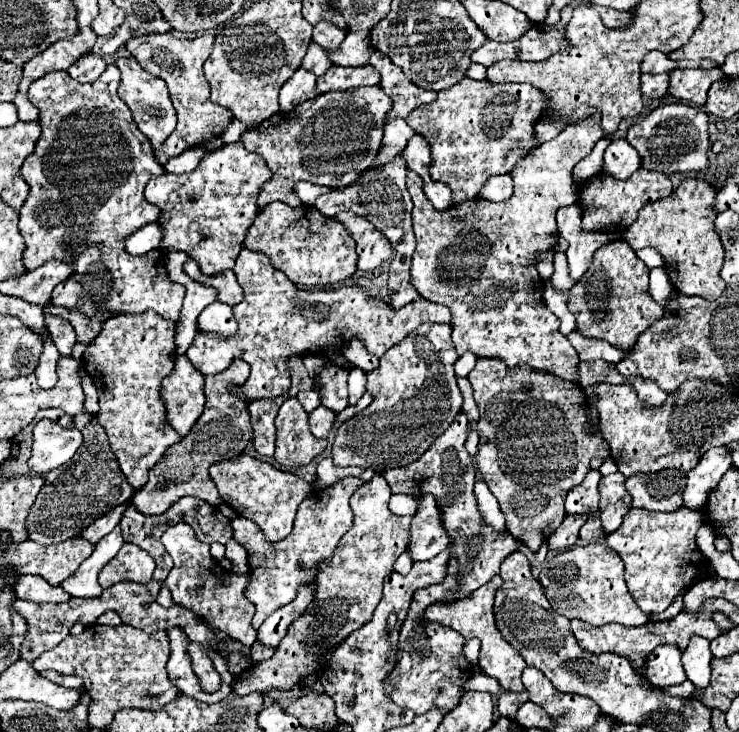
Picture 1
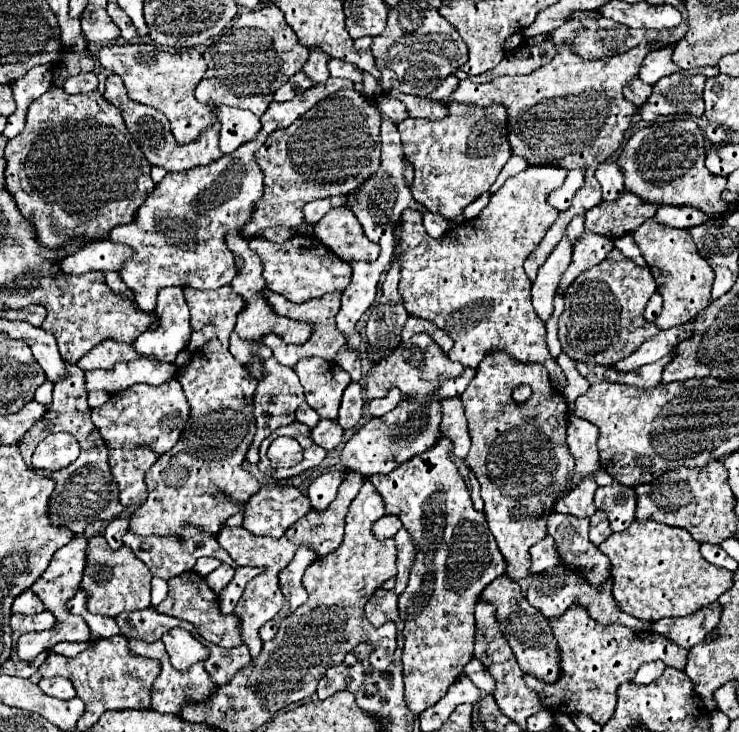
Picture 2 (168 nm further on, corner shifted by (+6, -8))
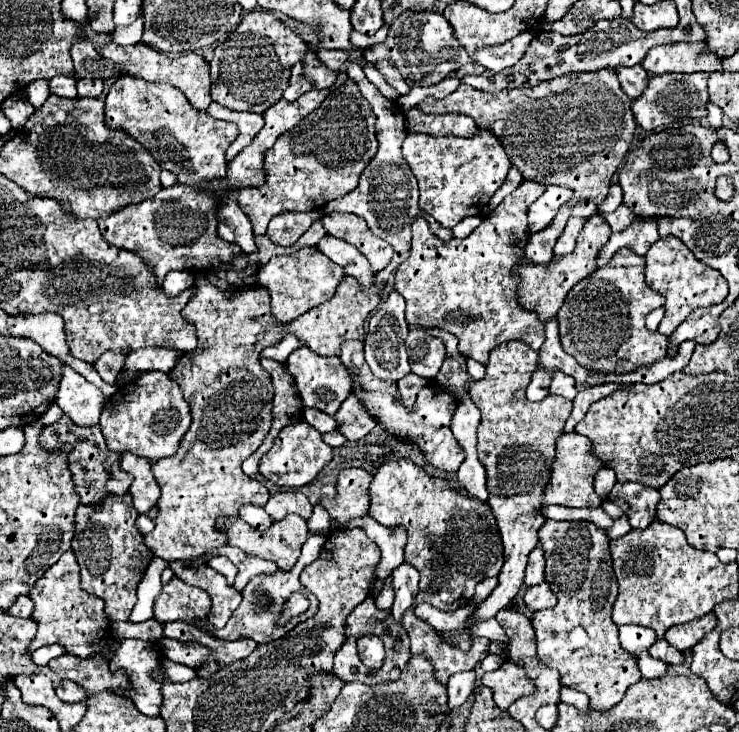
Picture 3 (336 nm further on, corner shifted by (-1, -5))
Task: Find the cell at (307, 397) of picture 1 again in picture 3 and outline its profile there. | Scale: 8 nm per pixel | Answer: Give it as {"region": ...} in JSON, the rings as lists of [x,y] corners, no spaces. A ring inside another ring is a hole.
{"region":[[[304,408],[302,416],[304,416],[304,420],[306,420],[310,426],[314,426],[320,434],[326,434],[326,432],[336,430],[334,418],[332,418],[332,416],[326,416],[326,414],[322,414],[322,412],[314,410],[314,408]]]}

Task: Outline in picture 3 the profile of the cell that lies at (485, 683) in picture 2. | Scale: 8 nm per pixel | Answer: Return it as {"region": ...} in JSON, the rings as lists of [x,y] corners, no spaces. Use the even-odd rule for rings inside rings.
{"region":[[[502,662],[502,666],[494,672],[486,672],[482,676],[482,686],[488,686],[494,692],[494,702],[508,710],[508,706],[528,694],[534,694],[534,684],[526,678],[522,666],[514,666],[514,662]]]}

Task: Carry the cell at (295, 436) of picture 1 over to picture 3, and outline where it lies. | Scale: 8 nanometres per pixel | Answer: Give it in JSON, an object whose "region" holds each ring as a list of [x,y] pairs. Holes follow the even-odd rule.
{"region":[[[298,422],[286,426],[274,440],[274,446],[260,460],[260,474],[282,488],[302,488],[310,484],[318,472],[332,460],[332,448],[324,444],[322,434],[318,434],[308,422]]]}

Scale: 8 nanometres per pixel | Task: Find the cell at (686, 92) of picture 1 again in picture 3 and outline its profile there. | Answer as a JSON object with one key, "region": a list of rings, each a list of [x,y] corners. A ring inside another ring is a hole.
{"region":[[[702,72],[694,74],[648,74],[648,86],[646,90],[632,102],[632,112],[636,118],[636,124],[644,132],[654,132],[660,126],[668,126],[682,118],[704,118],[706,116],[706,92],[708,76]]]}

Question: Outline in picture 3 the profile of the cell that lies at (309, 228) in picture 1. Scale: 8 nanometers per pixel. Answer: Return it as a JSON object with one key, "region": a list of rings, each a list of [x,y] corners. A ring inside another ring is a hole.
{"region":[[[302,248],[288,256],[274,256],[262,270],[258,272],[258,286],[270,290],[272,298],[272,314],[276,322],[292,322],[300,314],[308,312],[310,308],[326,302],[334,296],[336,286],[344,278],[344,268],[334,264],[328,256],[324,256],[318,248]]]}

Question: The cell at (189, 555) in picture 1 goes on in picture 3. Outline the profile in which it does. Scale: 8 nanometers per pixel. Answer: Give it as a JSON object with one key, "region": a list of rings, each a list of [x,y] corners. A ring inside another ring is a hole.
{"region":[[[176,576],[162,586],[160,596],[154,600],[154,620],[158,622],[182,620],[194,624],[196,620],[204,620],[208,610],[210,596],[200,588],[184,584]]]}

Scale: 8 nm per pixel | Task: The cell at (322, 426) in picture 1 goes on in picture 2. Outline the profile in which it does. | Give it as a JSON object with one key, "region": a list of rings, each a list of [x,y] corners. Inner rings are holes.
{"region":[[[321,419],[319,425],[315,429],[311,429],[311,439],[327,451],[331,451],[339,445],[341,435],[343,435],[341,425],[337,421],[329,421],[329,419]]]}

